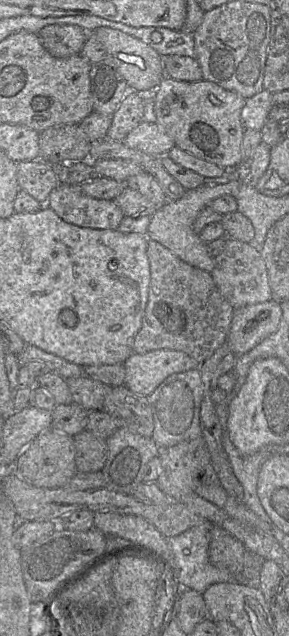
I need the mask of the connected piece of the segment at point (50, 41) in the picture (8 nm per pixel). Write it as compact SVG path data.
M47 25L38 33L40 40L50 55L67 58L81 54L88 32L75 25Z

